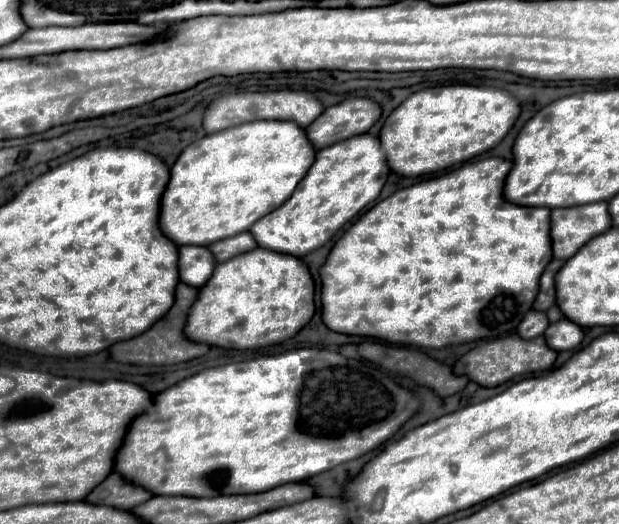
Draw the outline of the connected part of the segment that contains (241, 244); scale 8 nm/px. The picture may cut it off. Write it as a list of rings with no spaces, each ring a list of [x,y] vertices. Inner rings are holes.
[[[245,231],[245,233],[239,233],[237,237],[227,237],[225,241],[217,241],[213,245],[209,245],[209,251],[213,253],[217,263],[223,263],[223,261],[227,261],[227,259],[231,259],[231,257],[235,257],[239,253],[251,251],[255,247],[257,247],[255,239],[251,237],[251,233]]]

